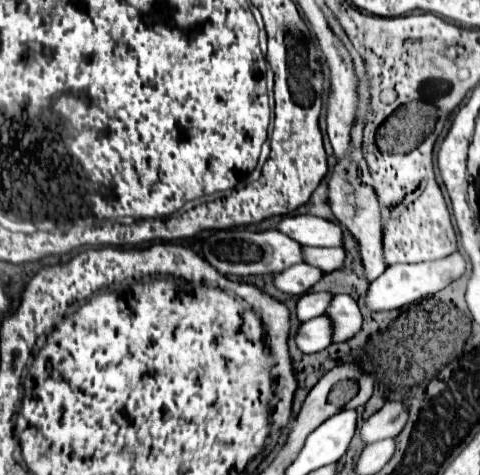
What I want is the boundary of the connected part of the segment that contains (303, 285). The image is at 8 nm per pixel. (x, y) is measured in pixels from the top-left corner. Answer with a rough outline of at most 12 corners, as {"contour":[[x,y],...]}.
{"contour":[[303,262],[275,274],[287,294],[309,292],[325,272]]}

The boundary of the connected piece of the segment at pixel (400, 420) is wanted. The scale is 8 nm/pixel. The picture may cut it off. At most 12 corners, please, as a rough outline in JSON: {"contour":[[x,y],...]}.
{"contour":[[385,402],[361,428],[371,444],[395,438],[407,424],[403,402]]}

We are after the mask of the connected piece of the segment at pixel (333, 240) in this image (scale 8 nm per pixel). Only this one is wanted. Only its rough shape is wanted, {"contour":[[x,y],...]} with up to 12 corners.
{"contour":[[285,216],[279,230],[305,246],[343,246],[337,222]]}

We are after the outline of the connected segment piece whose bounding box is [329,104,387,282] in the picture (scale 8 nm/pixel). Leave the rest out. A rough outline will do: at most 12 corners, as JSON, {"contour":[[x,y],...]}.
{"contour":[[365,108],[351,156],[329,176],[337,222],[359,246],[365,278],[387,268],[381,208],[363,158]]}

